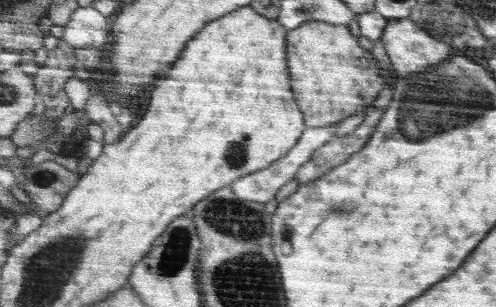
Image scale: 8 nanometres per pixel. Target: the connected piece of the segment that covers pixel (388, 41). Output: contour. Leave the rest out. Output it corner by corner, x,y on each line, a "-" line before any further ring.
410,17
388,19
380,41
391,61
391,70
399,76
409,76
411,73
423,73
425,70
433,69
439,64
449,61
451,56
457,52
457,48
453,45
443,42
442,39
436,39
434,35
423,30
418,23
413,22

